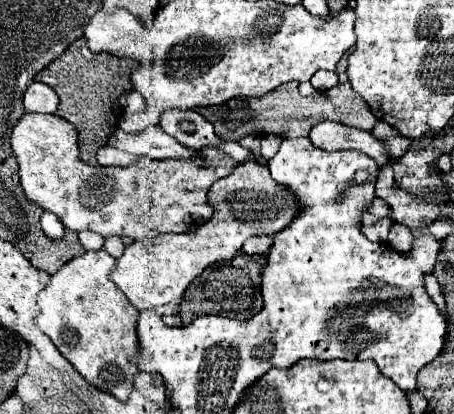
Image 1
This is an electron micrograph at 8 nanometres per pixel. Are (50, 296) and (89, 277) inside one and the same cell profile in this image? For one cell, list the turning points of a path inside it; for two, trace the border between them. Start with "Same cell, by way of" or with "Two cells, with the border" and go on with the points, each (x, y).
Same cell, by way of (68, 283)

